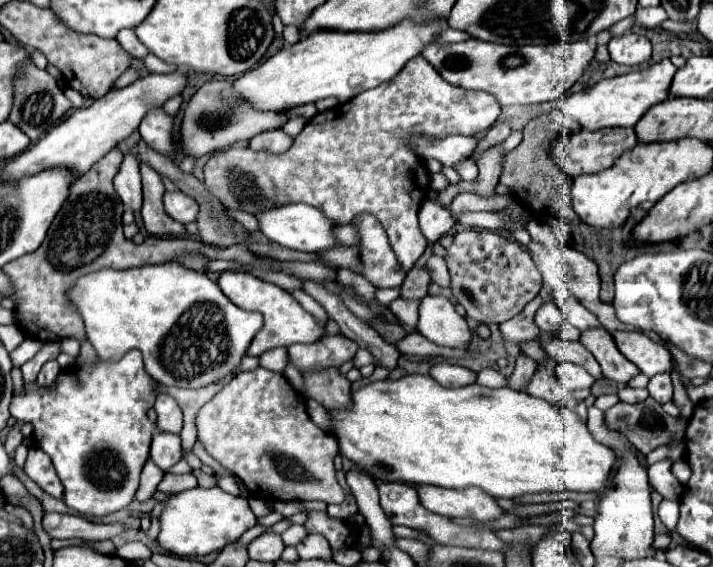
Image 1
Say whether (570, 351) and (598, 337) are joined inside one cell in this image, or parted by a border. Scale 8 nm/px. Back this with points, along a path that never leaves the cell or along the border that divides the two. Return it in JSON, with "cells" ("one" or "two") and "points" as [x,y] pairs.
{"cells":"two","points":[[578,341],[585,348],[589,349],[589,352],[593,354],[595,360],[599,363],[603,380]]}

